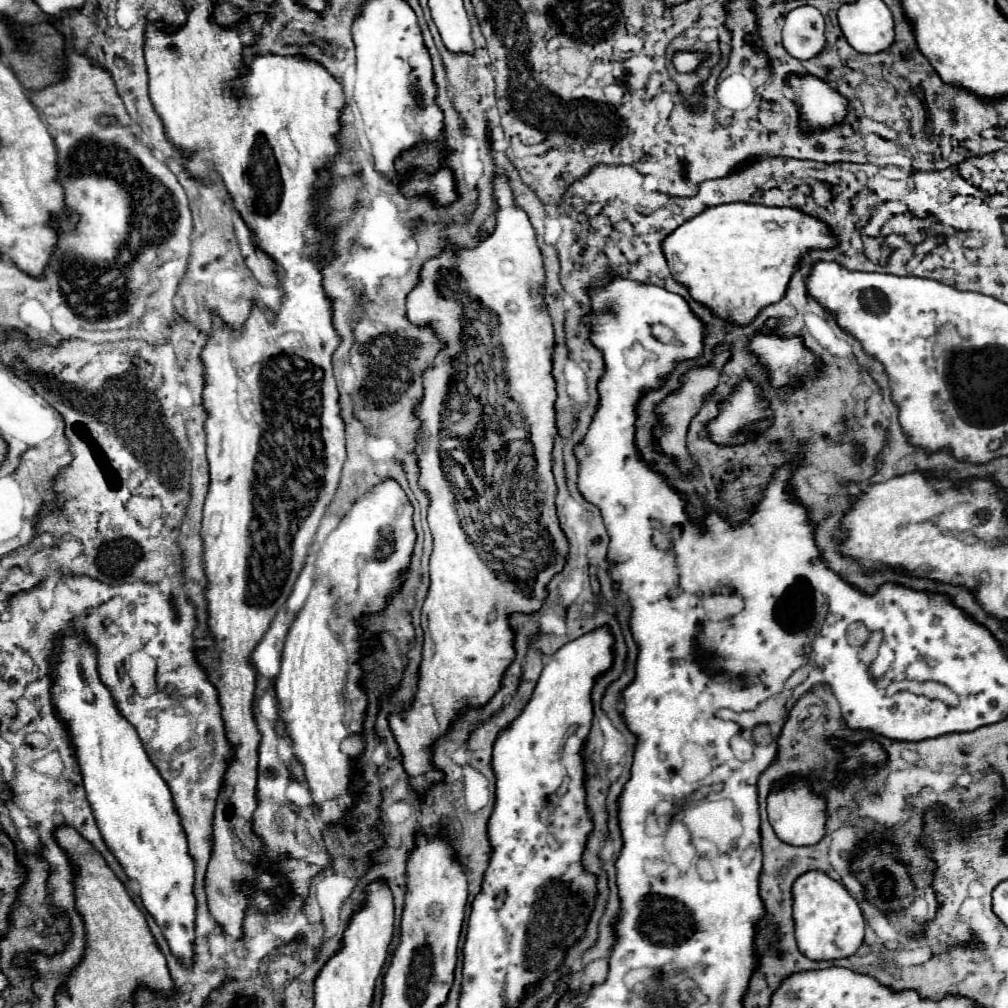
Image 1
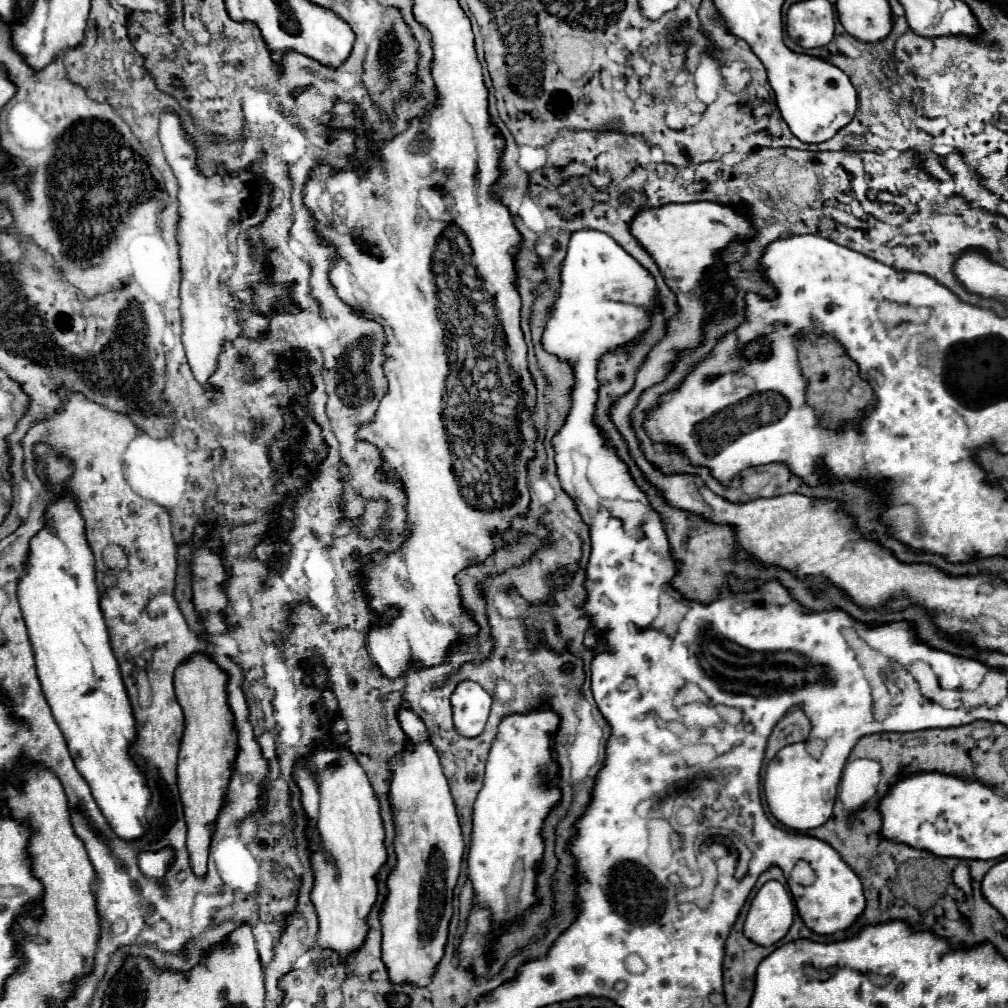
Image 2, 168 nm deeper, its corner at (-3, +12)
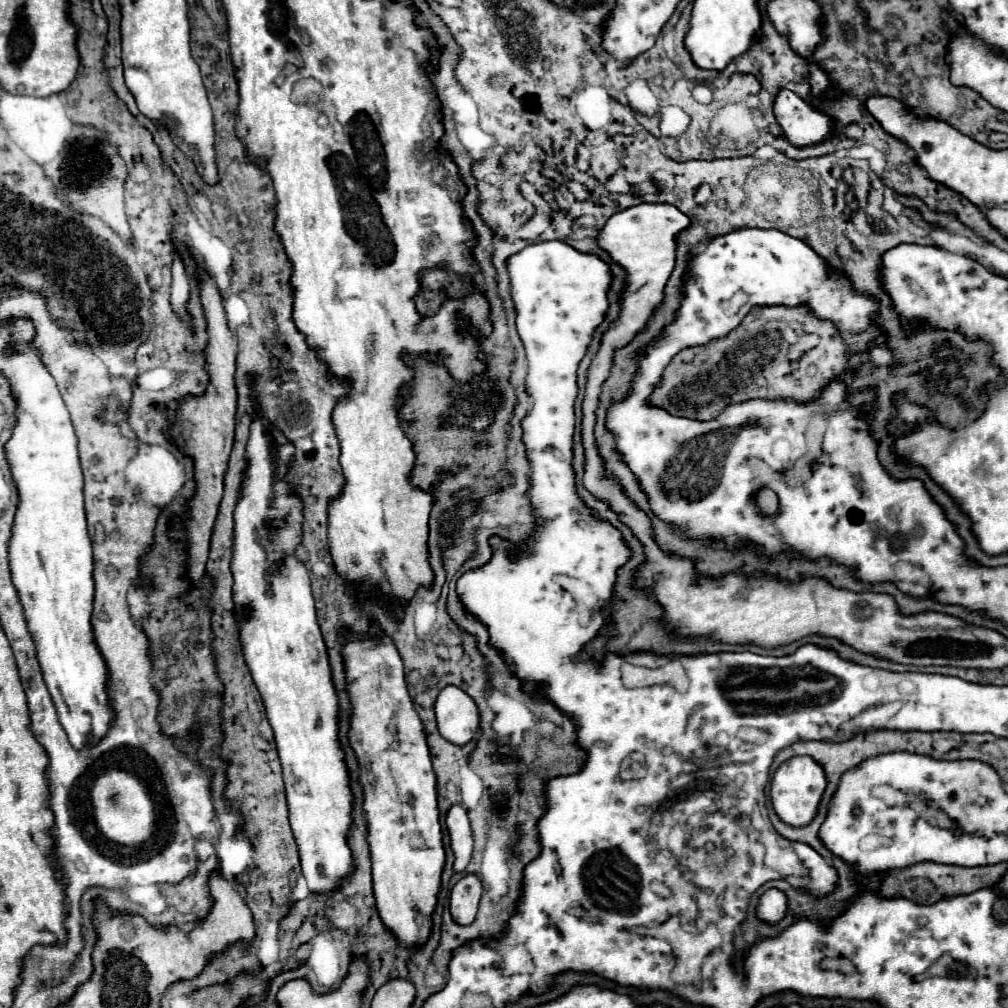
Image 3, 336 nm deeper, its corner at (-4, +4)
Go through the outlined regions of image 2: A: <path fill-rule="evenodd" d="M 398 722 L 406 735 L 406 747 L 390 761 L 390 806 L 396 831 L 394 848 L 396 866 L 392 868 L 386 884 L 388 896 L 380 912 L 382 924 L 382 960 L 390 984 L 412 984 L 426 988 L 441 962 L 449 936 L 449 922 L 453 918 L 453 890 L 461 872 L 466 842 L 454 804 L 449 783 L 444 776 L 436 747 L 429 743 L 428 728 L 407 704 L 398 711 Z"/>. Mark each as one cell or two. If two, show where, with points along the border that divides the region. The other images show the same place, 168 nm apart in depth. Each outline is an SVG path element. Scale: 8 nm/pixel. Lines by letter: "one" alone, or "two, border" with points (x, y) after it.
A: one

